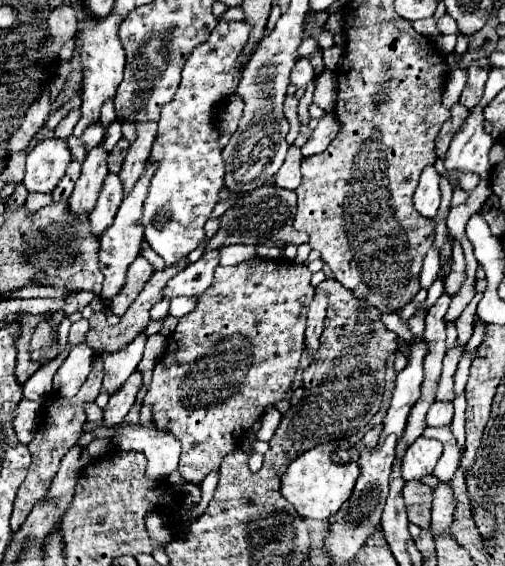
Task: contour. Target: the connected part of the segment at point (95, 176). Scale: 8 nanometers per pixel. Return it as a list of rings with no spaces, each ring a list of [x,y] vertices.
[[[103,144],[91,148],[83,160],[83,170],[75,182],[69,198],[69,210],[73,214],[89,214],[97,202],[97,194],[107,176],[107,150]]]

